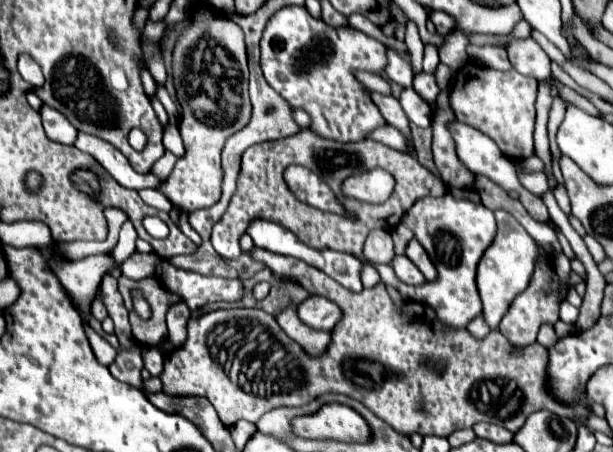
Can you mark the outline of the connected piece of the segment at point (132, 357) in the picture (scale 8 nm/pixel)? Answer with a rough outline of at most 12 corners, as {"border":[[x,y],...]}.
{"border":[[122,350],[120,364],[110,374],[134,388],[142,388],[140,350]]}

